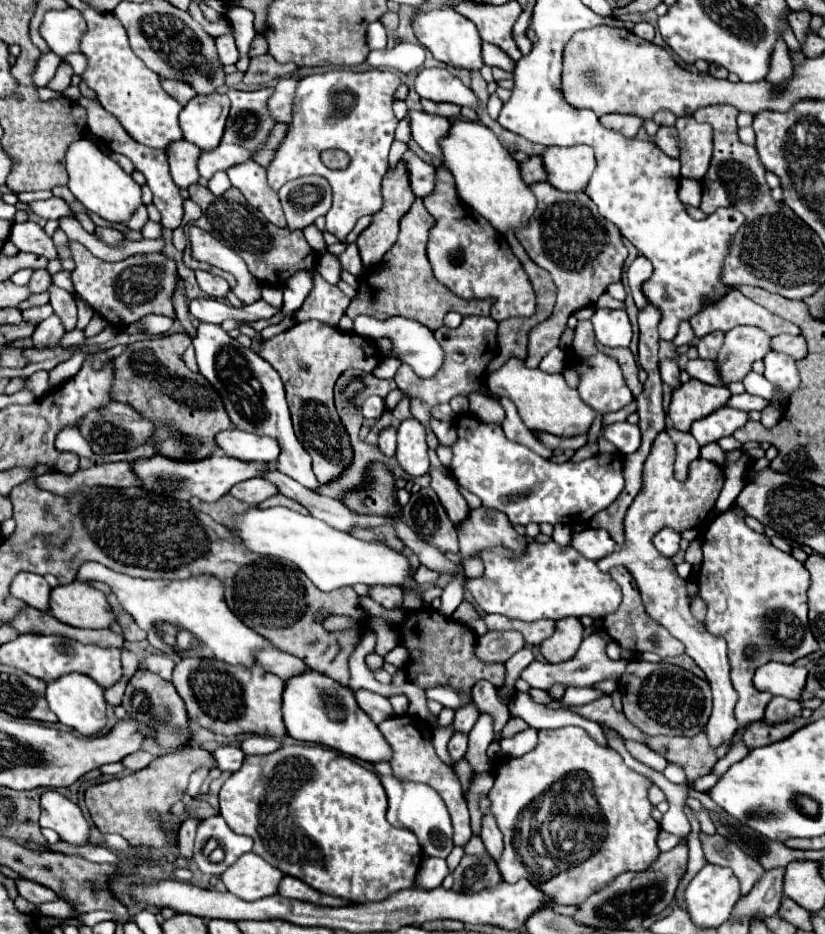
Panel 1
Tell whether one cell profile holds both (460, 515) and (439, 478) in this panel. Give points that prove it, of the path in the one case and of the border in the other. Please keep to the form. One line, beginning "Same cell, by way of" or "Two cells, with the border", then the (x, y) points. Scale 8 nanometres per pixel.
Same cell, by way of (448, 497)

